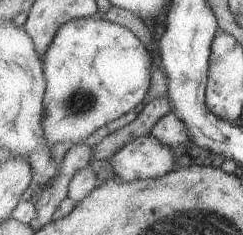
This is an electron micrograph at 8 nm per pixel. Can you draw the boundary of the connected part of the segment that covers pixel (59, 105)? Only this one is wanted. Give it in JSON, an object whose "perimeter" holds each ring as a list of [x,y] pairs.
{"perimeter":[[[102,17],[66,23],[44,55],[44,63],[49,85],[43,126],[50,147],[64,141],[83,144],[94,131],[142,104],[155,66],[152,53],[129,28]]]}

